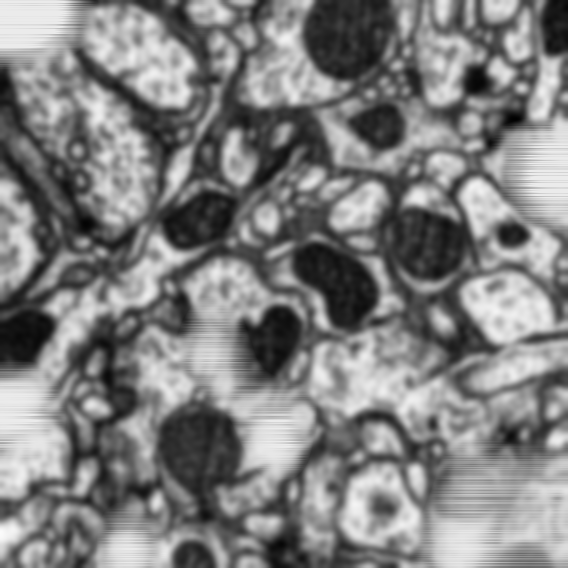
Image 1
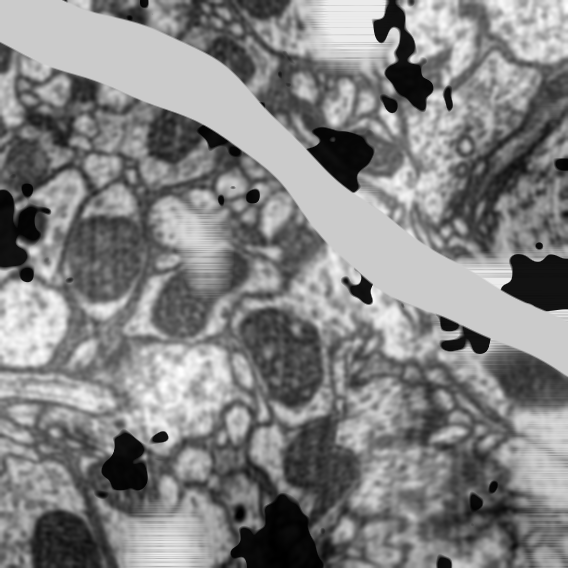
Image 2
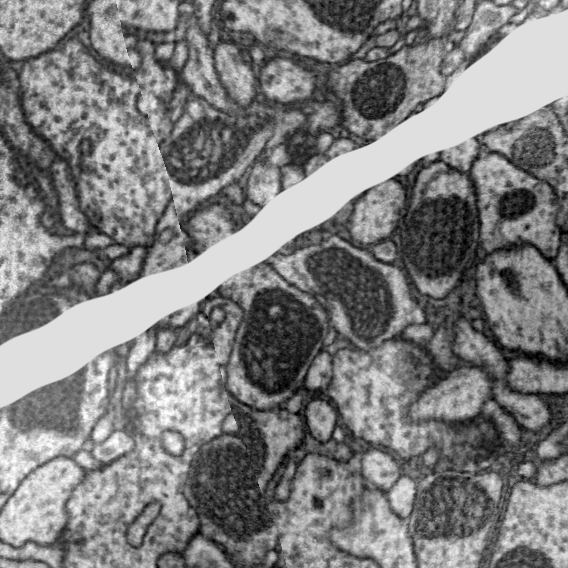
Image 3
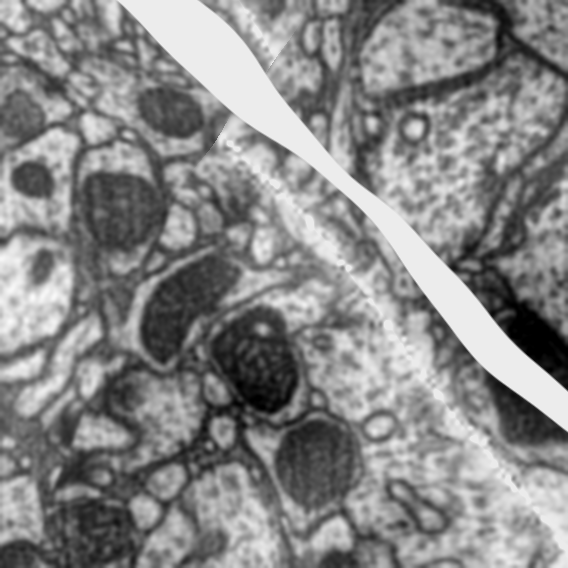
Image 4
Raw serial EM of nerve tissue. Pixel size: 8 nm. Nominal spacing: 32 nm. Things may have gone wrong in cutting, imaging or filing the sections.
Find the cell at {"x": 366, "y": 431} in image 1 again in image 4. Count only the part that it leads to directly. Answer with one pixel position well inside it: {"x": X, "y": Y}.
{"x": 165, "y": 482}

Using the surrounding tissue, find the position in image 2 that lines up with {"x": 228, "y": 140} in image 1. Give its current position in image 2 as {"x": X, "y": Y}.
{"x": 349, "y": 91}

